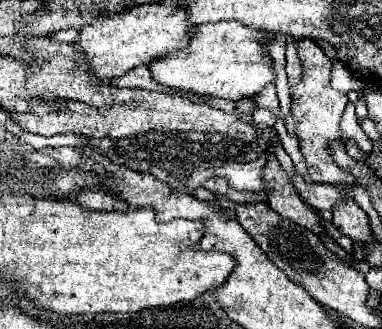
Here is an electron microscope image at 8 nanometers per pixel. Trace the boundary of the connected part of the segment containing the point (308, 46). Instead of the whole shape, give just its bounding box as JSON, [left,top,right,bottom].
[290,38,354,184]

